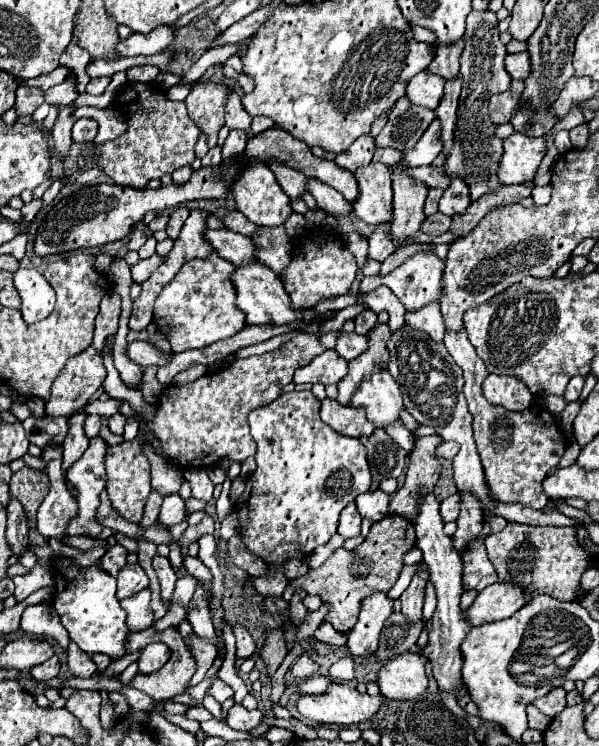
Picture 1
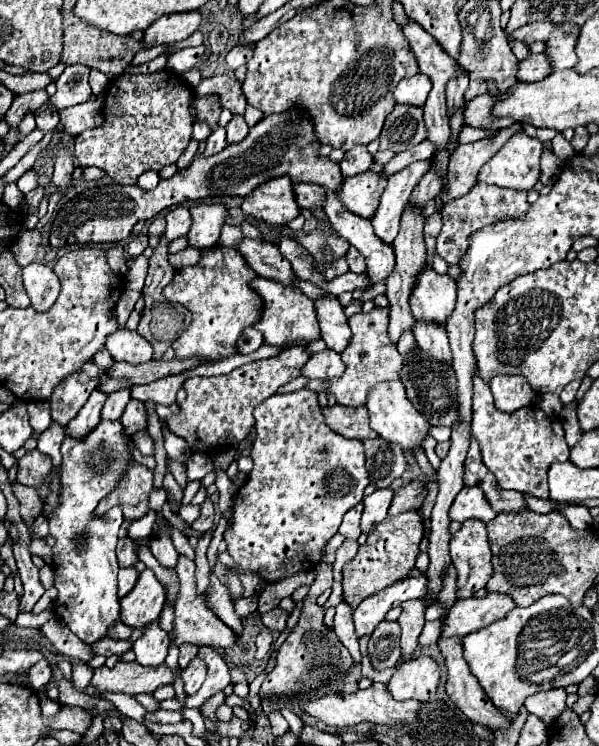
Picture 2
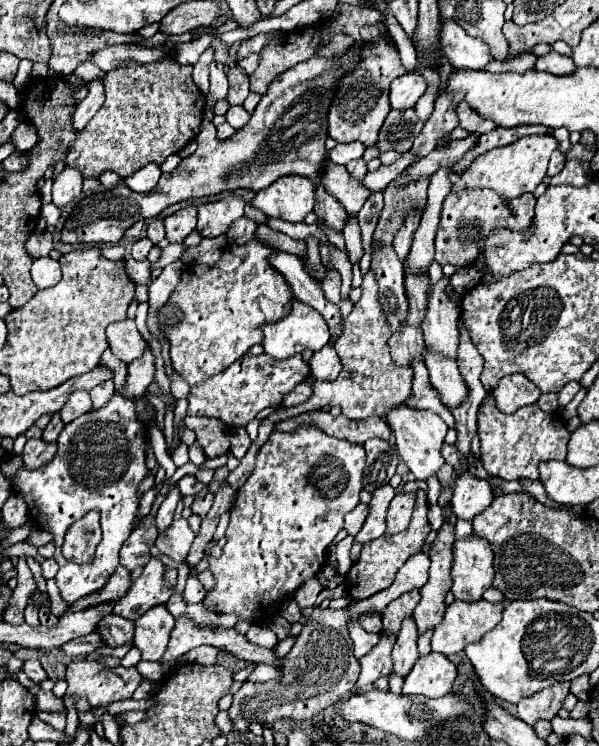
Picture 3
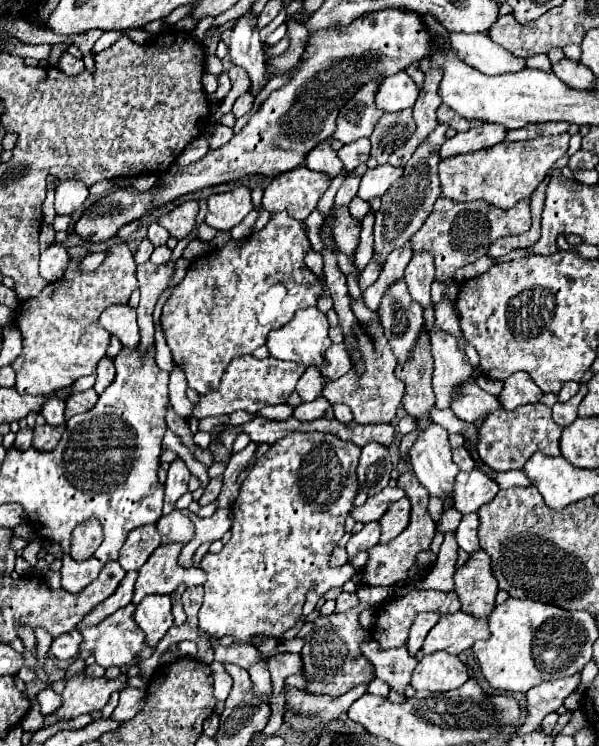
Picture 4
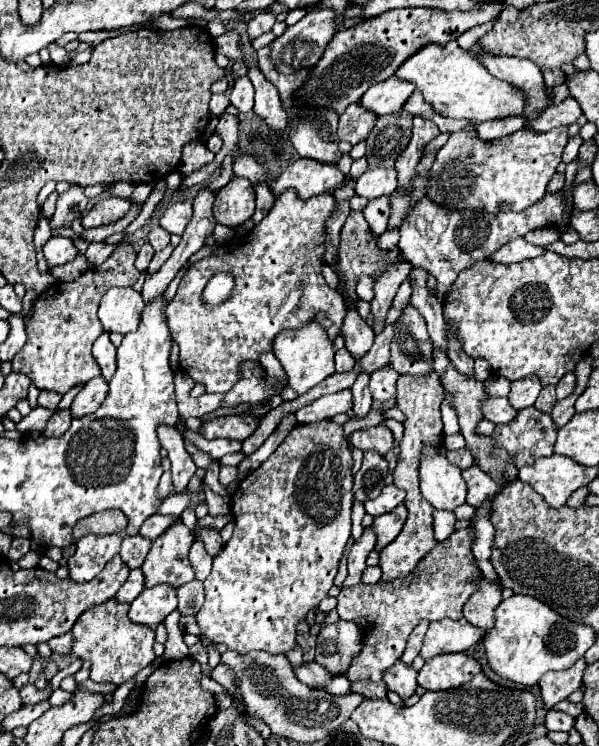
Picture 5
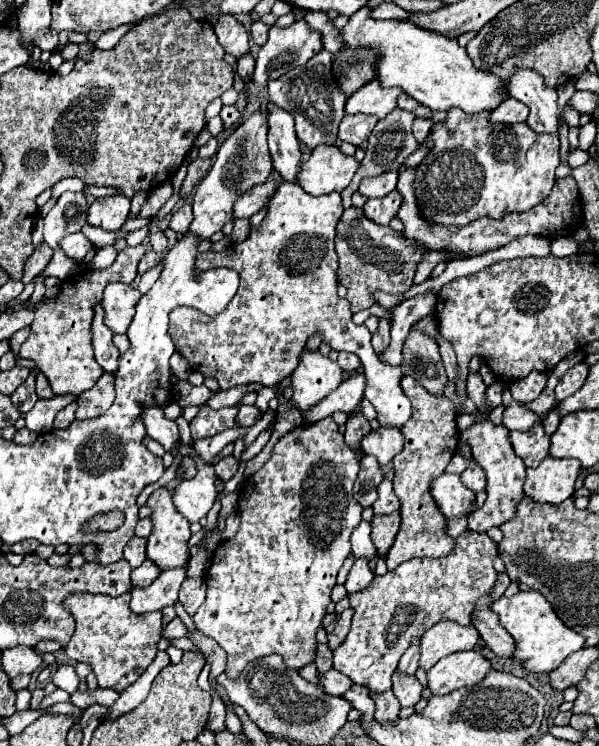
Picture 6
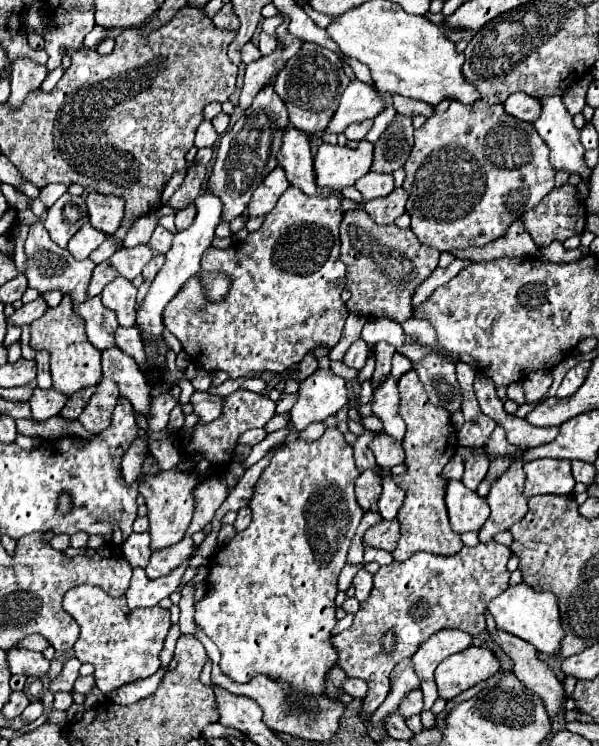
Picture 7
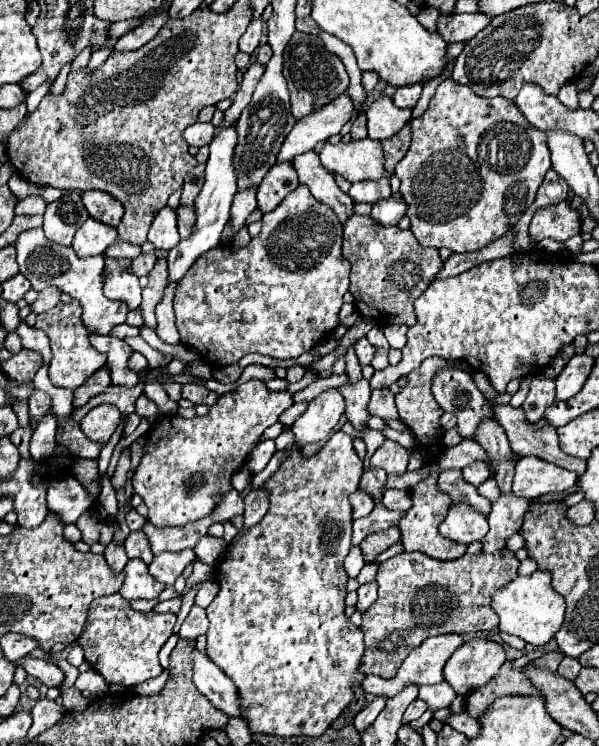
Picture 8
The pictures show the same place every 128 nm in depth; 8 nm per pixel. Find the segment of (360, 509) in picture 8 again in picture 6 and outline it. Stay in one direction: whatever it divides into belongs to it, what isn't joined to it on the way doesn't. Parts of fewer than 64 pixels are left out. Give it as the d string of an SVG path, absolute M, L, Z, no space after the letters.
M364 456L360 460L360 472L356 478L356 502L362 508L368 508L378 498L378 486L384 480L380 464L374 456Z

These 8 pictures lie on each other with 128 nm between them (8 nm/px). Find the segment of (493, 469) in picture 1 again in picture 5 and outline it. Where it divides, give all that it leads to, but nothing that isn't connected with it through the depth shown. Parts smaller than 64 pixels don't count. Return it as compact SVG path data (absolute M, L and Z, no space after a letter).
M530 406L530 408L518 410L518 414L516 414L516 418L514 418L512 422L508 422L508 424L498 424L498 426L494 428L492 438L494 438L496 448L506 450L506 452L510 454L510 458L512 458L512 464L514 464L516 468L522 468L522 466L526 466L526 464L534 464L536 460L540 460L540 458L544 458L544 456L550 456L550 454L554 452L556 432L558 432L558 428L556 428L552 416L546 414L546 412L540 412L540 410L534 408L534 406Z

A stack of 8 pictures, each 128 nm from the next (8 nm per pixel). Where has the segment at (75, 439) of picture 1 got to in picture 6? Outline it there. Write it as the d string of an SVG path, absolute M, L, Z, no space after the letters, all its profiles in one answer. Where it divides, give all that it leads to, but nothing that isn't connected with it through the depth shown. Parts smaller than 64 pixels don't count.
M96 306L94 326L92 326L92 332L94 332L94 338L92 338L94 358L108 374L114 374L116 368L118 368L120 352L112 342L112 330L104 324L102 318L104 318L104 310L102 310L102 306Z

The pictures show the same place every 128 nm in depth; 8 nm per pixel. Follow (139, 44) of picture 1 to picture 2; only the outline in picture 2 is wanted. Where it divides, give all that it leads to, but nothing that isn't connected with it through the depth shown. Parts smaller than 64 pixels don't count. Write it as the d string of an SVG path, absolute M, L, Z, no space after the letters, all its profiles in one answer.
M182 12L172 16L162 16L150 28L144 30L144 48L152 48L158 44L174 44L178 40L188 38L198 30L202 22L202 14L196 12Z

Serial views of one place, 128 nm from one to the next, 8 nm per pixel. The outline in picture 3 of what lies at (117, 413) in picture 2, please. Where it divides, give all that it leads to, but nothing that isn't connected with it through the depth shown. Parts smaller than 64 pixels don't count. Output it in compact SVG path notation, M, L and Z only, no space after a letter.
M148 348L142 358L128 364L126 384L122 390L116 390L116 392L128 400L138 400L144 396L144 390L152 380L154 380L154 356Z

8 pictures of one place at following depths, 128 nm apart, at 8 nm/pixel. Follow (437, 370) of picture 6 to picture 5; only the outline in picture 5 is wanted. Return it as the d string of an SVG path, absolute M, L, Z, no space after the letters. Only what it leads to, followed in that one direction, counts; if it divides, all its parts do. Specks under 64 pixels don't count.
M408 302L394 322L394 340L390 344L390 366L398 374L422 376L432 372L432 340L420 312Z

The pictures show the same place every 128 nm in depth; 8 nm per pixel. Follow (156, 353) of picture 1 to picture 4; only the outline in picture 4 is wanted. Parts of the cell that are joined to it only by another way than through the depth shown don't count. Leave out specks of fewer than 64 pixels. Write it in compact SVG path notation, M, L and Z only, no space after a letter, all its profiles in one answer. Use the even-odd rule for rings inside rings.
M128 304L124 306L112 306L106 308L100 316L100 324L120 340L122 348L134 350L140 344L138 324L136 324L136 310L132 310ZM96 373L89 375L89 376L83 376L79 378L71 387L71 394L74 394L76 392L82 392L85 391L91 387L94 386L96 380Z

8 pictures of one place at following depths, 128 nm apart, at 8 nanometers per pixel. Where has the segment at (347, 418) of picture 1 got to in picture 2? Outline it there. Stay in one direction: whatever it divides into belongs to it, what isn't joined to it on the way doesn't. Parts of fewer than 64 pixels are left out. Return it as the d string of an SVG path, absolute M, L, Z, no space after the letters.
M336 404L322 408L322 414L326 418L326 424L344 438L366 440L376 436L376 432L372 432L372 428L368 426L368 410L364 406L346 408Z

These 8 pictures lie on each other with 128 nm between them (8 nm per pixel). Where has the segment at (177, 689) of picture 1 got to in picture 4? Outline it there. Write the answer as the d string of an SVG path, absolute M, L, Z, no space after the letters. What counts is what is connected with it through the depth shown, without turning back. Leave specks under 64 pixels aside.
M86 670L78 672L74 678L66 680L66 688L62 692L62 706L52 716L46 716L46 726L60 722L60 720L72 720L80 714L90 714L92 710L100 710L112 692L120 692L126 688L128 676L120 674L114 680L108 678L96 678L88 676Z

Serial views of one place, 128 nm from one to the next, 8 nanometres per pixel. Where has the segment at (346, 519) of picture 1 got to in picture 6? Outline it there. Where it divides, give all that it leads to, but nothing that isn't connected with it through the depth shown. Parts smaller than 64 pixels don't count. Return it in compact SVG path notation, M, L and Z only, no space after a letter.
M384 480L378 486L378 500L372 504L374 514L392 514L396 510L400 510L400 500L396 498L394 490L392 490L392 482Z

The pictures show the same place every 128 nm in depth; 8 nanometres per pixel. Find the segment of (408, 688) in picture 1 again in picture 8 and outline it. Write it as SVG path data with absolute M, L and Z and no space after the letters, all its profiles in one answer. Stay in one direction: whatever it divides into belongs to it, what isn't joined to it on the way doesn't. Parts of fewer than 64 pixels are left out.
M474 638L450 656L444 666L444 680L456 694L468 694L492 680L504 662L506 654L500 644Z

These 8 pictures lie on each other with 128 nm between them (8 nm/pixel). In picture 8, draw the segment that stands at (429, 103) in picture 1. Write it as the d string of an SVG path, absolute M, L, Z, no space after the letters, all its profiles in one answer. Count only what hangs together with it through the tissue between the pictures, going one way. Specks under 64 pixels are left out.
M342 94L328 106L312 112L312 116L298 120L280 148L278 162L292 160L292 156L300 152L314 150L318 142L326 142L332 134L340 134L340 128L362 110L364 102L360 106L354 106L354 100L348 94Z

